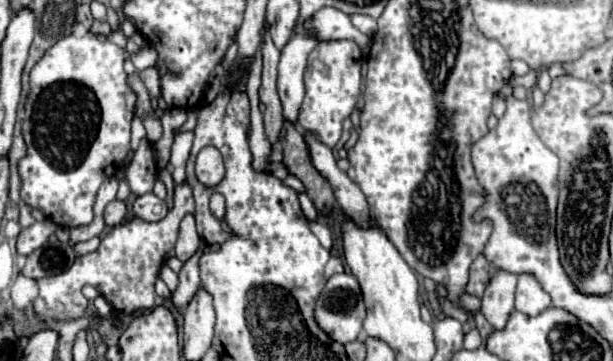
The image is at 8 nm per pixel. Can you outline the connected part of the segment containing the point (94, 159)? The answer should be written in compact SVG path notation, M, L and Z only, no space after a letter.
M87 32L81 38L77 38L73 34L61 38L55 46L51 46L43 54L43 58L31 70L31 92L29 92L29 98L25 102L25 122L23 122L23 138L25 138L25 144L27 144L27 156L19 160L19 176L21 176L21 182L23 182L23 186L21 186L21 200L25 204L29 204L31 208L41 210L57 226L73 228L73 226L89 224L93 220L93 204L95 204L95 196L97 196L99 186L103 184L103 180L115 176L121 160L129 152L131 120L133 120L133 110L135 110L135 94L133 94L131 86L127 84L127 74L123 70L123 62L127 58L129 58L129 52L125 48L119 48L113 42L101 42L93 32Z

